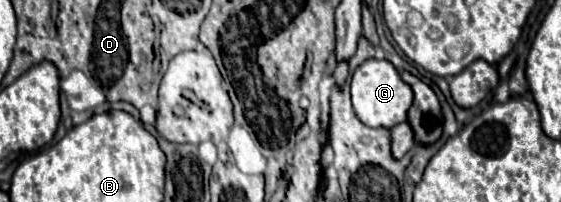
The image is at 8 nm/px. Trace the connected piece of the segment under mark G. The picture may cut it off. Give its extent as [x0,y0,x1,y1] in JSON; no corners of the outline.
[350,59,412,129]

